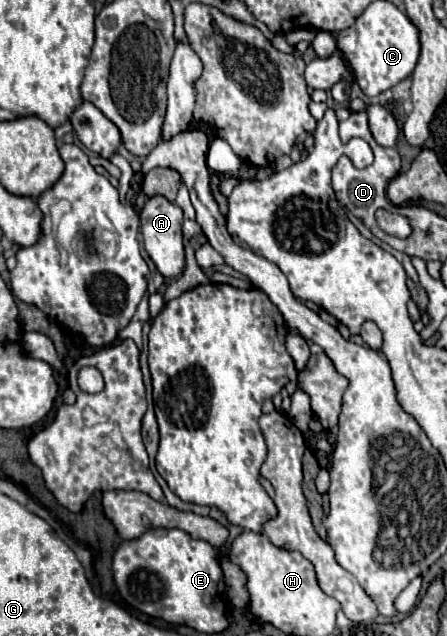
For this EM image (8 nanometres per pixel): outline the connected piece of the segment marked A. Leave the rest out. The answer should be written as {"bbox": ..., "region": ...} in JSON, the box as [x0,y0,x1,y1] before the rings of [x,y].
{"bbox":[140,196,184,278],"region":[[[150,196],[140,210],[142,244],[164,278],[178,278],[184,272],[184,238],[182,238],[182,208],[168,202],[164,196]]]}

